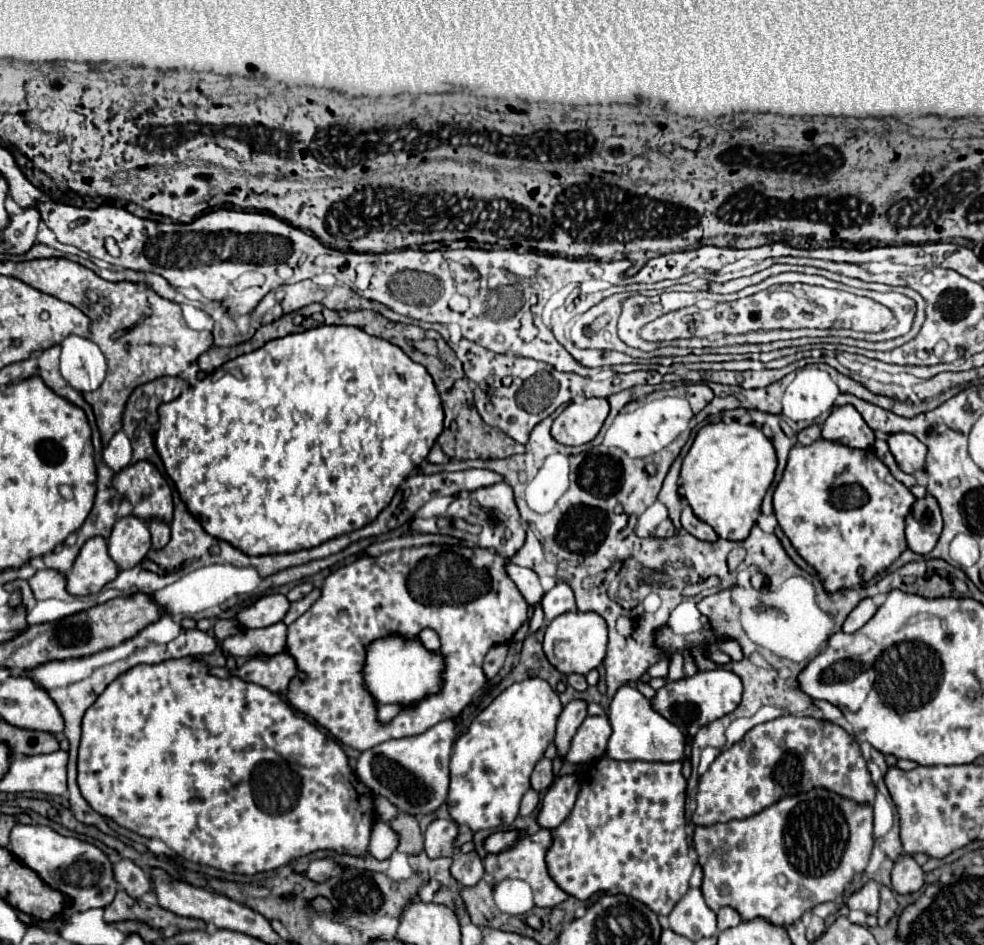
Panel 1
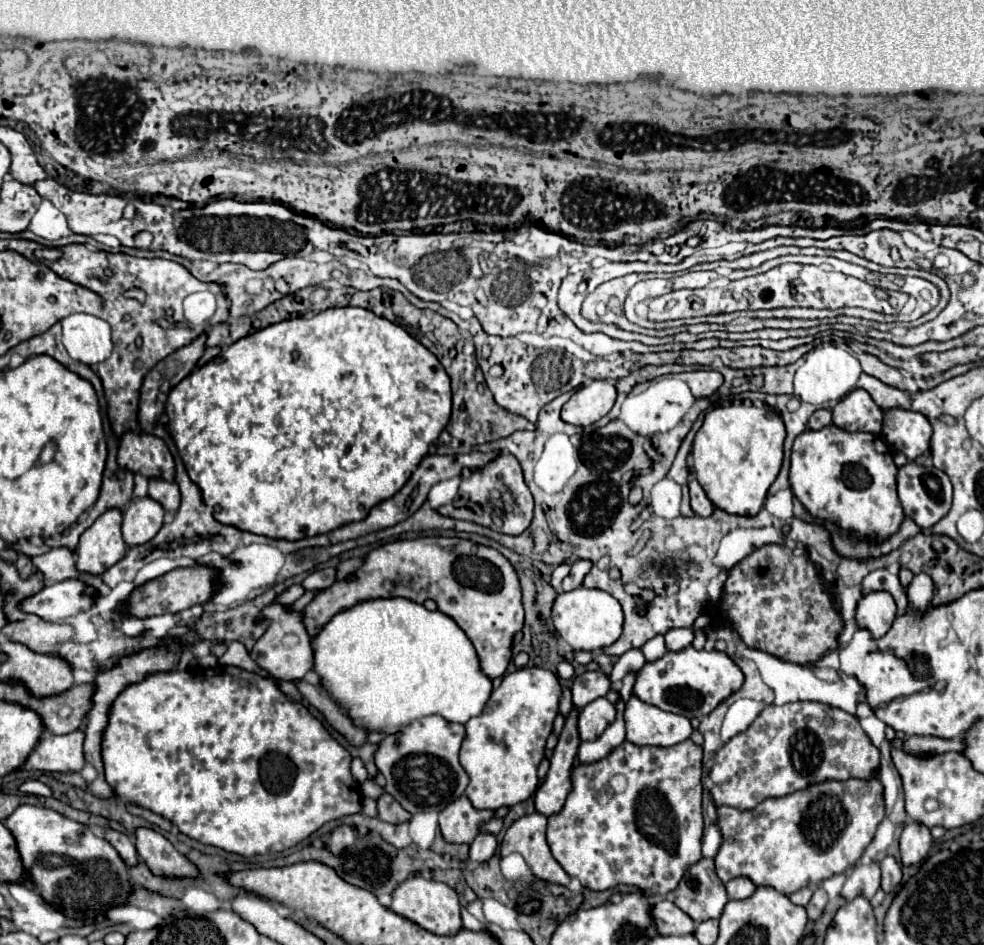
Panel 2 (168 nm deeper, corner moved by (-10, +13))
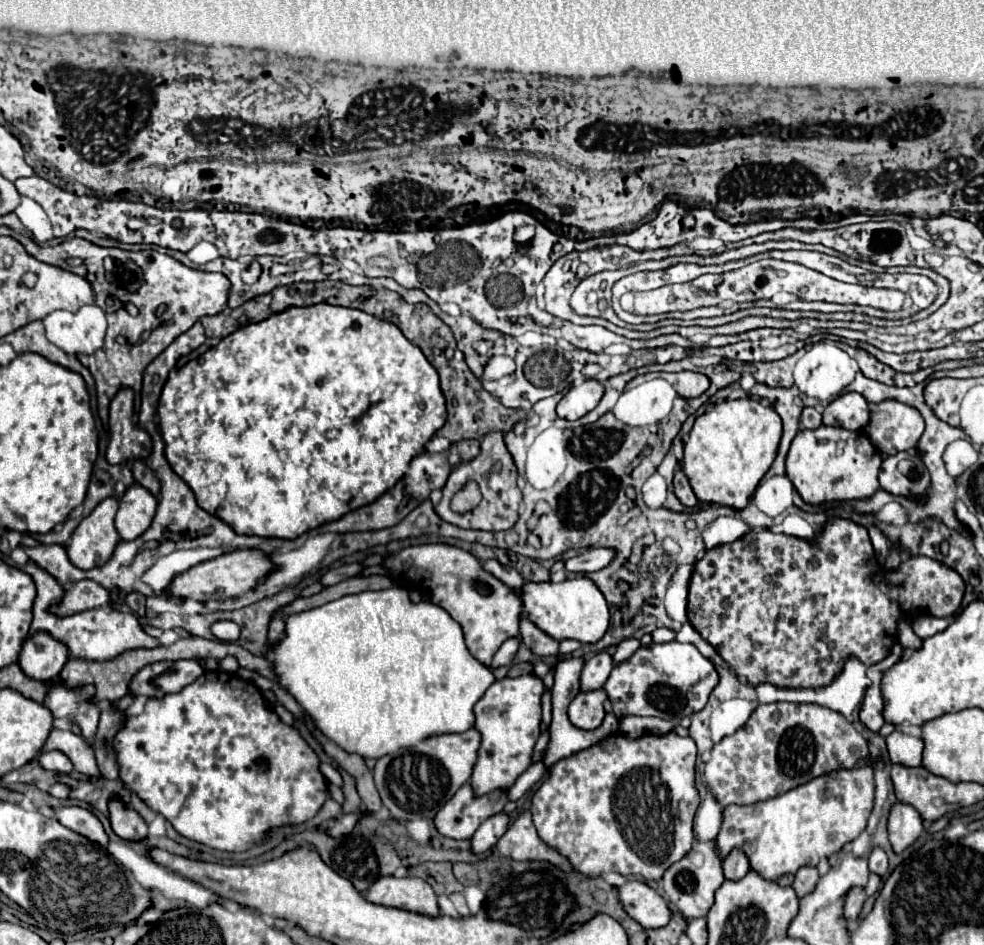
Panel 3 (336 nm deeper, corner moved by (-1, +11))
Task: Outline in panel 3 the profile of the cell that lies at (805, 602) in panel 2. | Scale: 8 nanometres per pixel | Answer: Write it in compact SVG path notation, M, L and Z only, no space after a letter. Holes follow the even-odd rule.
M831 519L827 523L825 531L819 535L817 543L807 543L807 541L795 539L791 535L777 535L777 533L771 533L769 529L755 529L751 533L747 533L743 539L737 539L735 543L727 543L723 547L715 547L715 549L705 551L703 559L697 561L695 571L691 575L687 617L689 617L689 623L701 633L701 637L707 643L711 643L717 649L717 653L731 665L731 669L737 675L743 675L751 685L759 685L759 683L767 681L777 687L823 687L823 685L831 683L831 679L839 673L839 667L843 667L843 661L847 659L847 655L855 655L857 659L861 659L867 665L881 661L889 653L893 643L897 641L895 631L897 631L897 619L901 615L907 621L913 621L919 615L949 617L949 615L955 615L955 611L961 605L961 599L963 599L963 579L959 579L959 575L955 575L955 571L951 571L949 567L943 567L941 563L935 563L933 559L927 559L923 555L917 555L917 557L909 557L905 563L901 563L901 567L897 571L887 571L887 569L881 571L875 561L875 553L873 553L867 529L855 525L853 521Z

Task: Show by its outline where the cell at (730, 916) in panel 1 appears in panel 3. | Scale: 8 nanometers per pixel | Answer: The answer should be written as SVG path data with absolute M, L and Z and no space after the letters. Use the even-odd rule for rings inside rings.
M731 851L723 863L723 873L729 881L739 881L749 873L749 861L741 851Z

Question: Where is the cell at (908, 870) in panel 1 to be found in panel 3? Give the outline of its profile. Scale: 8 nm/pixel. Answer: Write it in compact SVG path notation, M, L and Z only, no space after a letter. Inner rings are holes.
M895 803L889 813L889 841L895 853L903 853L907 847L911 847L923 831L923 819L921 815L911 807L903 803Z

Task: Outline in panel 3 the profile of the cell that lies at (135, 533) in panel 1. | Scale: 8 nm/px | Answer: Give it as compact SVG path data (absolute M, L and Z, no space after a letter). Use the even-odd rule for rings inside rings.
M131 485L127 495L119 501L119 511L115 515L115 529L123 541L137 539L151 525L157 509L157 499L141 485Z

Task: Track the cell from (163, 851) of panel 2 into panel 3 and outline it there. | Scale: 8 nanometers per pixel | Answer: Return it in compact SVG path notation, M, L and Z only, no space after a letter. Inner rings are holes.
M119 801L109 803L109 821L113 831L125 841L143 841L147 837L147 823L131 809L125 809Z

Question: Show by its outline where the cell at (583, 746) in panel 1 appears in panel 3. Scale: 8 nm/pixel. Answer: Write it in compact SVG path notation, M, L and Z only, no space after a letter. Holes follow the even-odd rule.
M603 689L579 693L569 705L571 723L579 729L585 729L585 731L597 729L605 717L605 709L603 709L605 699L607 699L607 693Z

